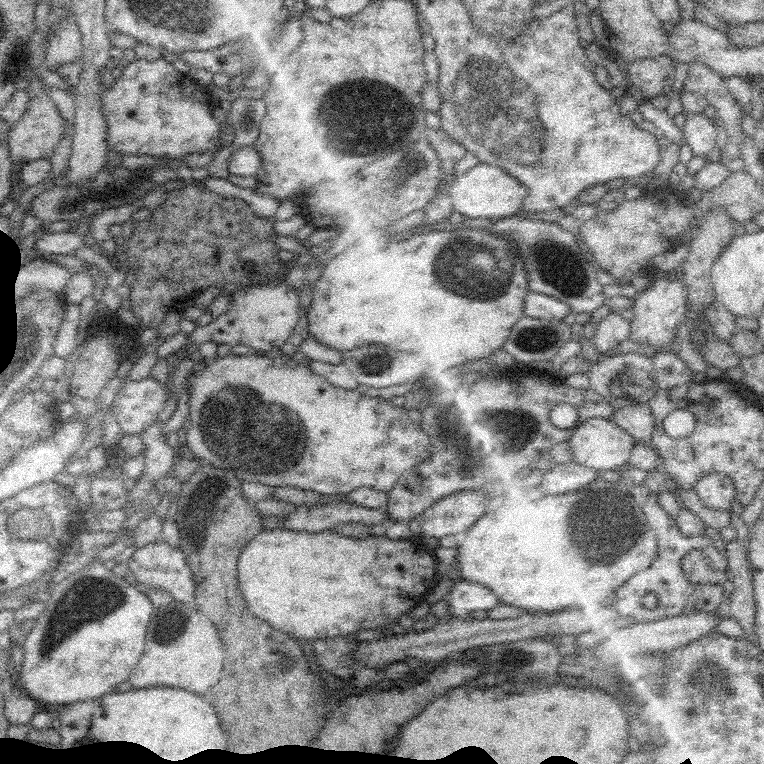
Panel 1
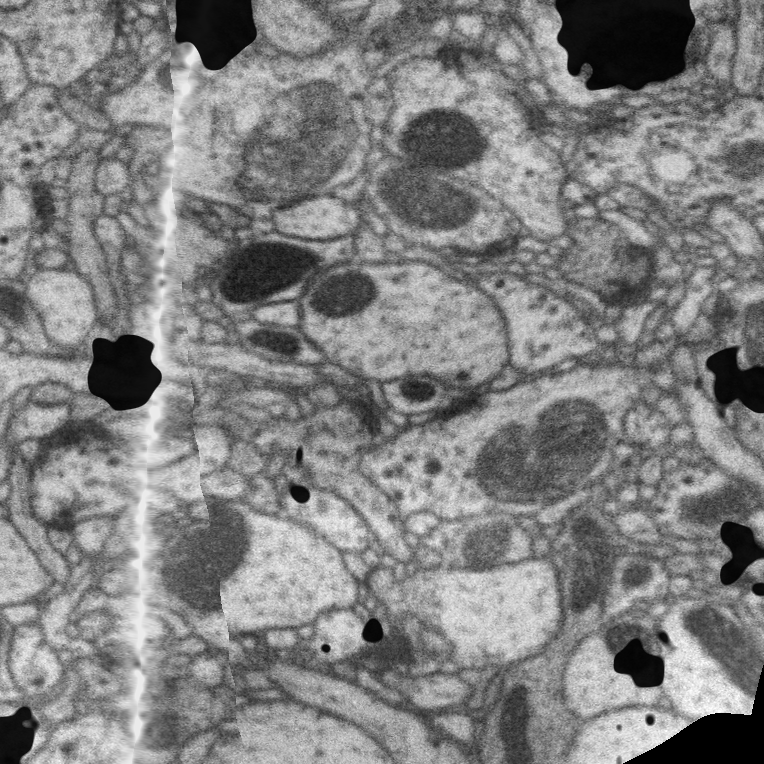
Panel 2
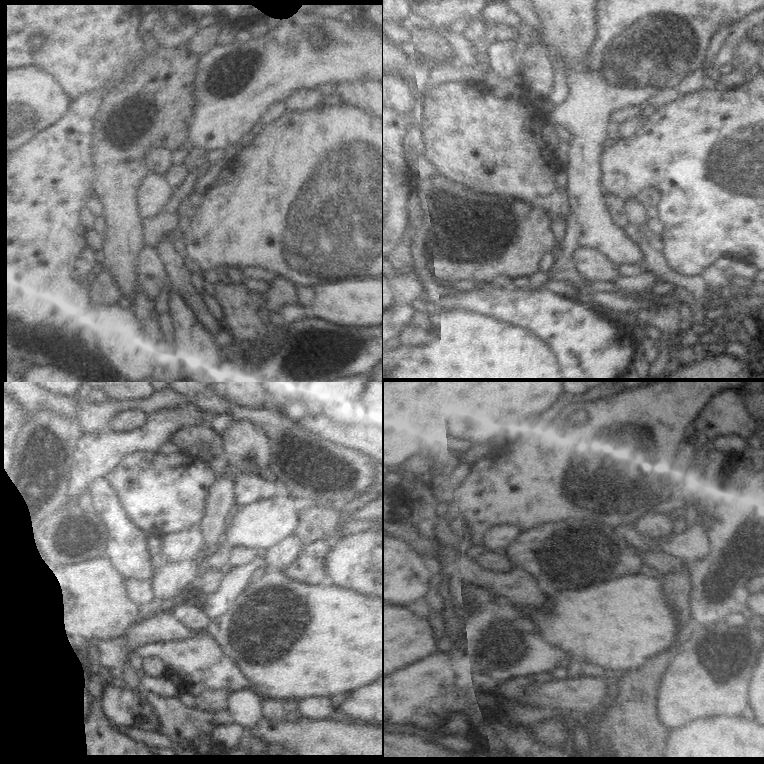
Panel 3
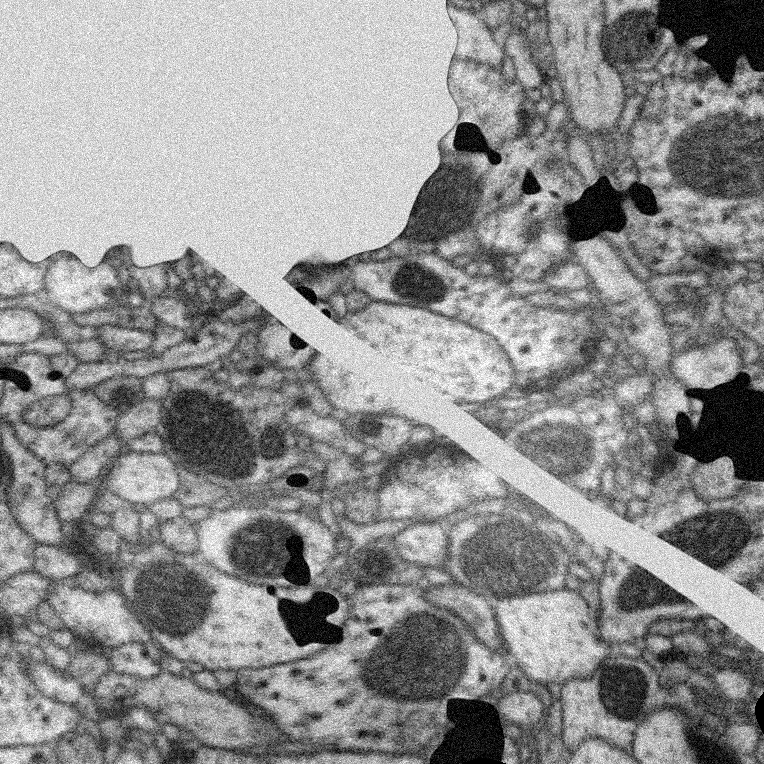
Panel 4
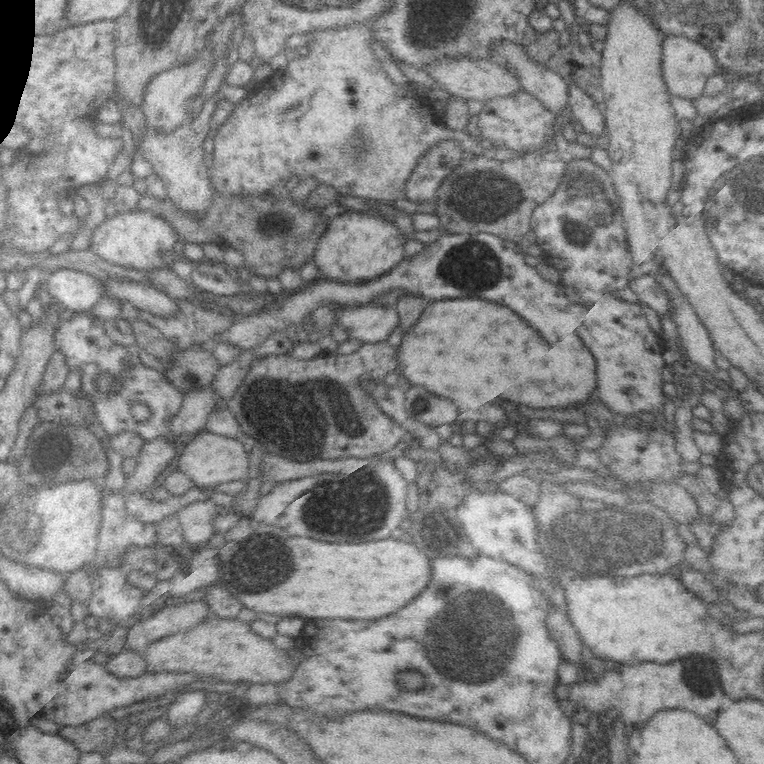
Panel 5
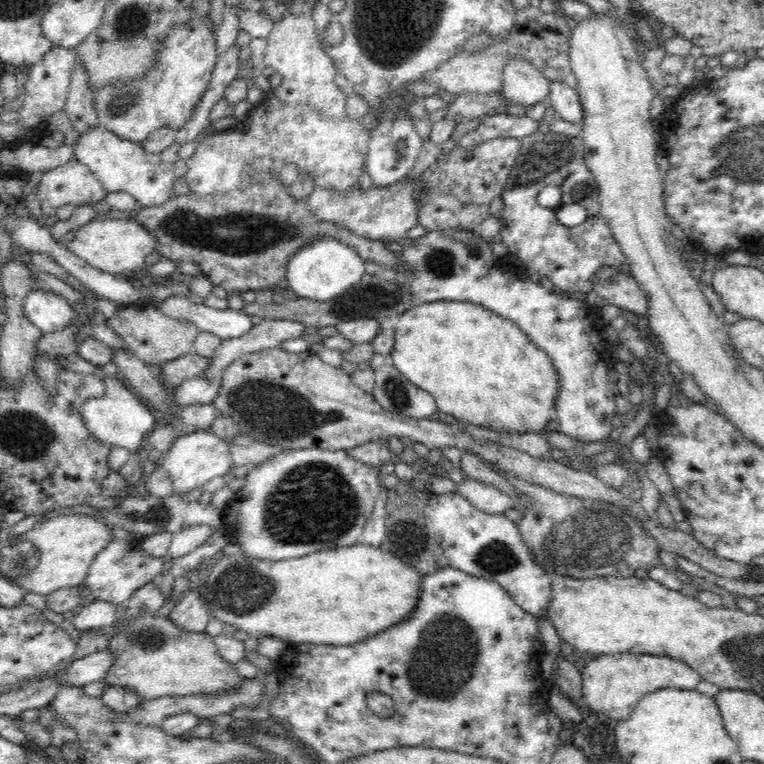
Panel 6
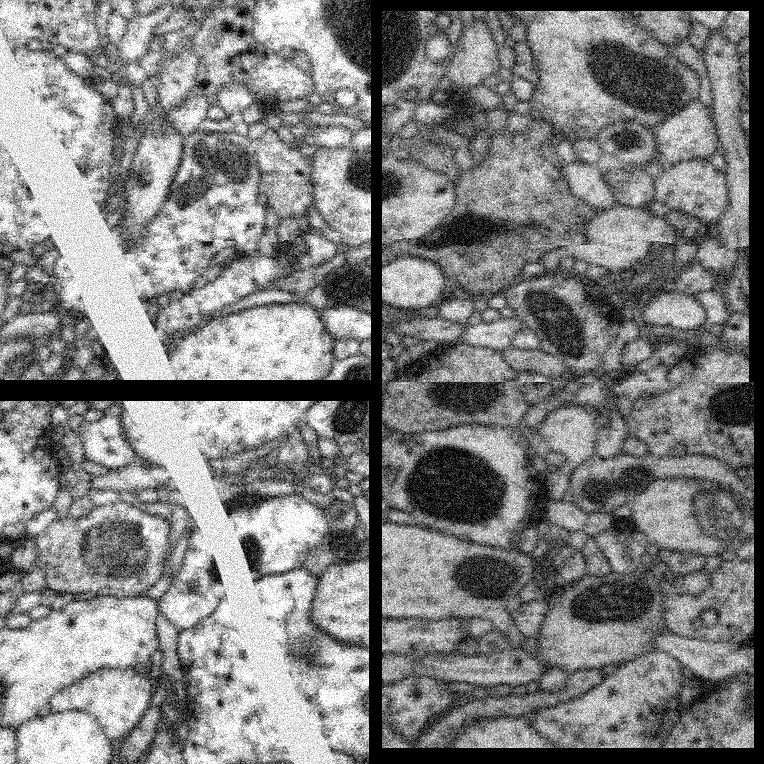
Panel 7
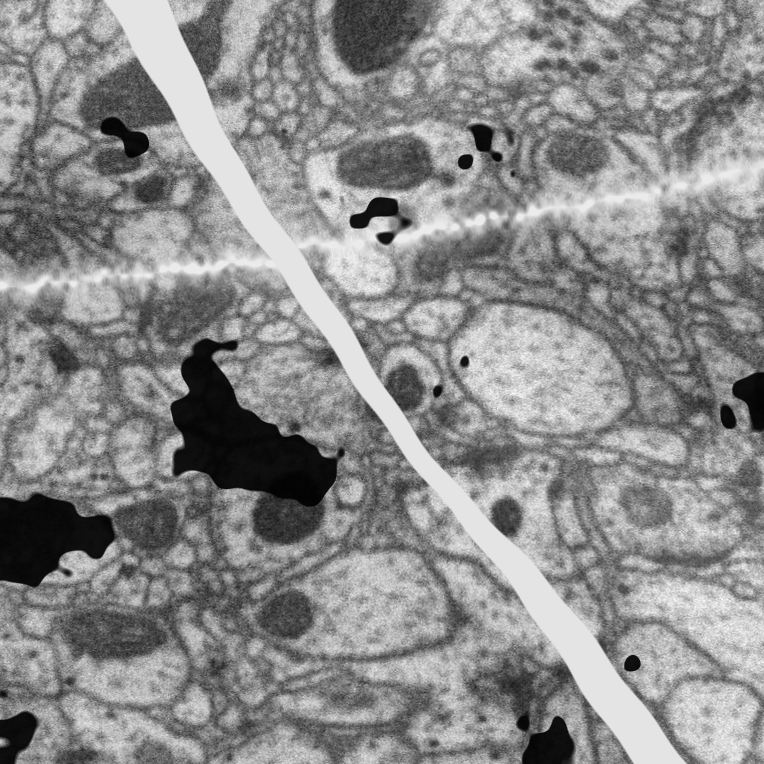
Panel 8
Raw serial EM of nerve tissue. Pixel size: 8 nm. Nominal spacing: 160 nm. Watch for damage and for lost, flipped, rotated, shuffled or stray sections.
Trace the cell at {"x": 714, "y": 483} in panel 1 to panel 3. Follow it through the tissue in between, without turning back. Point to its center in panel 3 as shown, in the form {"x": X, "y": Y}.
{"x": 186, "y": 545}

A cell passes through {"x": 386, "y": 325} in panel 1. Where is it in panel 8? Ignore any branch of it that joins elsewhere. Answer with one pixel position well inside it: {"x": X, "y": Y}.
{"x": 526, "y": 365}

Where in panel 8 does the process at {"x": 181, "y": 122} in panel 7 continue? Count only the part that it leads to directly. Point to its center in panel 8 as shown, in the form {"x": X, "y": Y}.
{"x": 643, "y": 145}

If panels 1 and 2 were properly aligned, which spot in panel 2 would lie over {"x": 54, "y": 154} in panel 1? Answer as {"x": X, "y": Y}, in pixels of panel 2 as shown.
{"x": 752, "y": 189}

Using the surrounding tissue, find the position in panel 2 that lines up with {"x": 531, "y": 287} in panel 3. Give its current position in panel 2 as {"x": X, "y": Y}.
{"x": 499, "y": 255}

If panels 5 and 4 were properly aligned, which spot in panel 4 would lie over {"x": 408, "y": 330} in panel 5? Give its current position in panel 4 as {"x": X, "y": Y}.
{"x": 363, "y": 331}

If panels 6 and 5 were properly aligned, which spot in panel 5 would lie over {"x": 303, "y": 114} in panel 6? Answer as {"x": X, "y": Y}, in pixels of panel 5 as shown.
{"x": 335, "y": 102}

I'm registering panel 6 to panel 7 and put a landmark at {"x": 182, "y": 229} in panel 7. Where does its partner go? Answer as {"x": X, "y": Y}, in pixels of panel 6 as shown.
{"x": 590, "y": 227}

